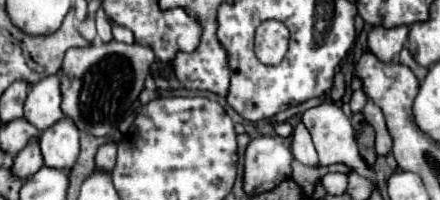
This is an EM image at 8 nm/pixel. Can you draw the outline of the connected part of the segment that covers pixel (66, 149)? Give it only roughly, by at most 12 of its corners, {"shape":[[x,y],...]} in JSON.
{"shape":[[69,117],[41,133],[45,165],[69,171],[79,129]]}

